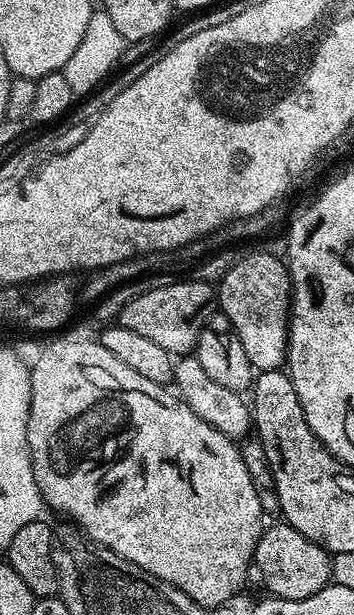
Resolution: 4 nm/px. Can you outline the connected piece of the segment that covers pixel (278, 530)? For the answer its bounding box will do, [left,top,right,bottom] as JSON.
[254,523,332,599]

